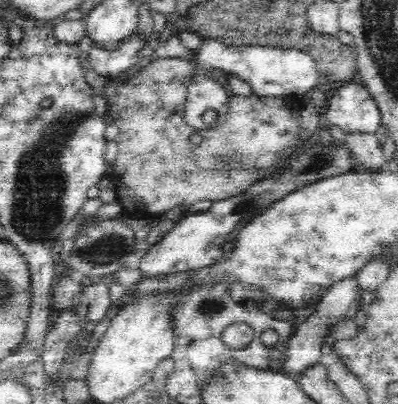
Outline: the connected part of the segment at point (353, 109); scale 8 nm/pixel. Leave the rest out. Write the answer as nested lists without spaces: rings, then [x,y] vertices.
[[[351,81],[347,86],[342,86],[337,89],[337,92],[332,95],[328,103],[327,111],[324,117],[327,119],[327,124],[341,128],[341,132],[345,134],[373,134],[381,128],[381,114],[376,104],[373,95],[369,93],[367,87],[361,85],[361,81]]]

